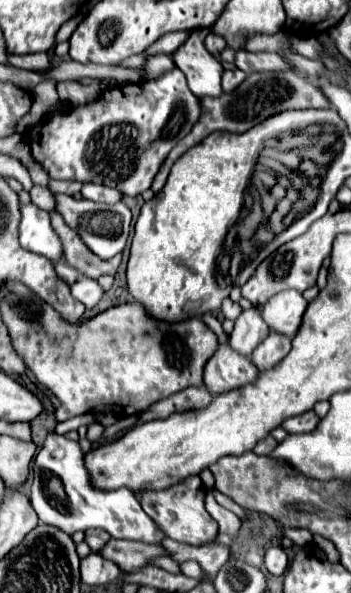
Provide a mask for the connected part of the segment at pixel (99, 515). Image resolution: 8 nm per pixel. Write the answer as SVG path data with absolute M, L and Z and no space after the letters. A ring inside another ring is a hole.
M48 434L44 440L42 450L38 452L34 460L34 482L30 490L30 502L40 518L40 522L48 526L56 526L60 530L66 530L66 534L74 534L78 530L88 530L88 528L102 528L106 530L112 538L126 538L126 540L140 540L148 544L162 544L164 534L160 534L160 528L156 528L154 520L142 510L136 494L126 488L110 490L110 492L100 492L90 486L90 476L88 470L84 468L84 452L80 450L78 442L68 440L66 436L58 434ZM50 472L62 482L62 488L66 492L64 502L52 500L52 494L48 496L44 490L44 480L42 474Z

